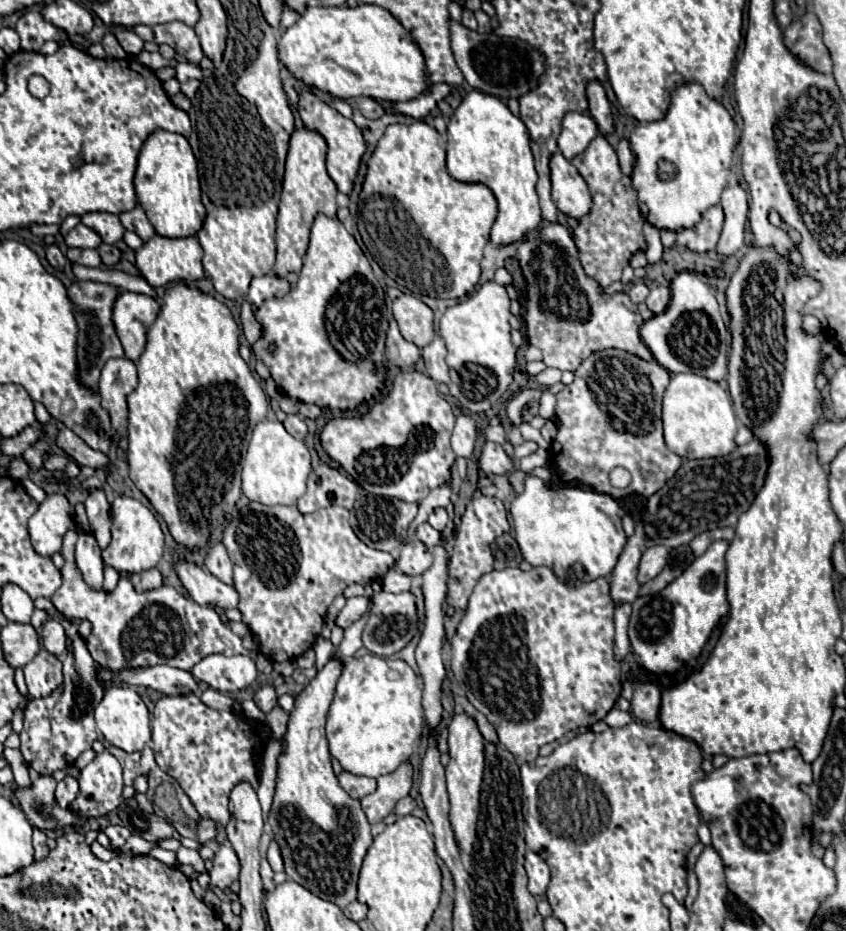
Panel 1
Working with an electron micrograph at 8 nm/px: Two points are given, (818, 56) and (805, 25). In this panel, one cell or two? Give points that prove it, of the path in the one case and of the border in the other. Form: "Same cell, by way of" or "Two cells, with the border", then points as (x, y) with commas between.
Same cell, by way of (813, 41)

